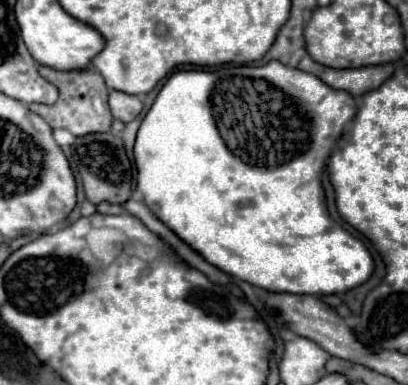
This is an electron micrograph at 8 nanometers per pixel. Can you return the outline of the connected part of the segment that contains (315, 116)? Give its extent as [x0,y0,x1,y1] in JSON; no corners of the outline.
[133,60,373,294]

